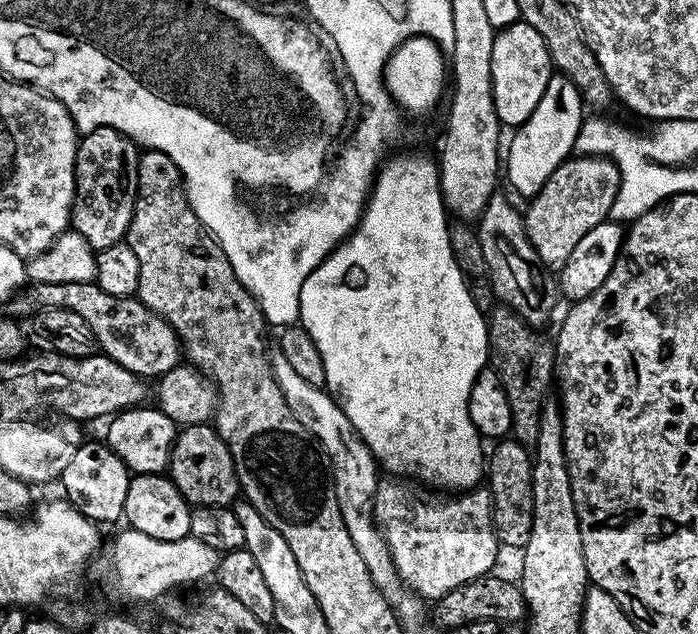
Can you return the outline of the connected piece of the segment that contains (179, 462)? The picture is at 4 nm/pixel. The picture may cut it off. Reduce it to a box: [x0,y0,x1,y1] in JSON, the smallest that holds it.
[166,423,241,508]

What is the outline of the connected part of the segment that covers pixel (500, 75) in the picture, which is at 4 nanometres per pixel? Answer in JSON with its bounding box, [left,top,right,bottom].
[491,20,554,128]

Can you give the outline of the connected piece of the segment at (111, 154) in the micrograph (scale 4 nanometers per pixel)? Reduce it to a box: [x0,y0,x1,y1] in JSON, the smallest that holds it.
[71,128,141,252]

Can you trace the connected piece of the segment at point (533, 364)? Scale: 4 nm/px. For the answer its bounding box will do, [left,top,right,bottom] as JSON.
[487,306,556,445]

